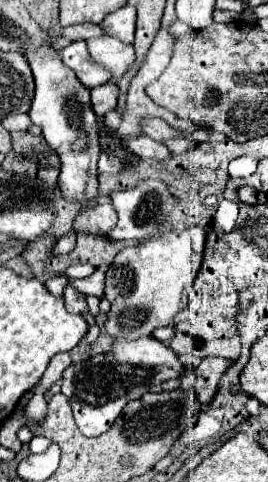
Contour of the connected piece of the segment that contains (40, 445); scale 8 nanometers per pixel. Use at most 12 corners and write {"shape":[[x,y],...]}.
{"shape":[[41,435],[29,443],[31,453],[45,453],[51,441]]}

